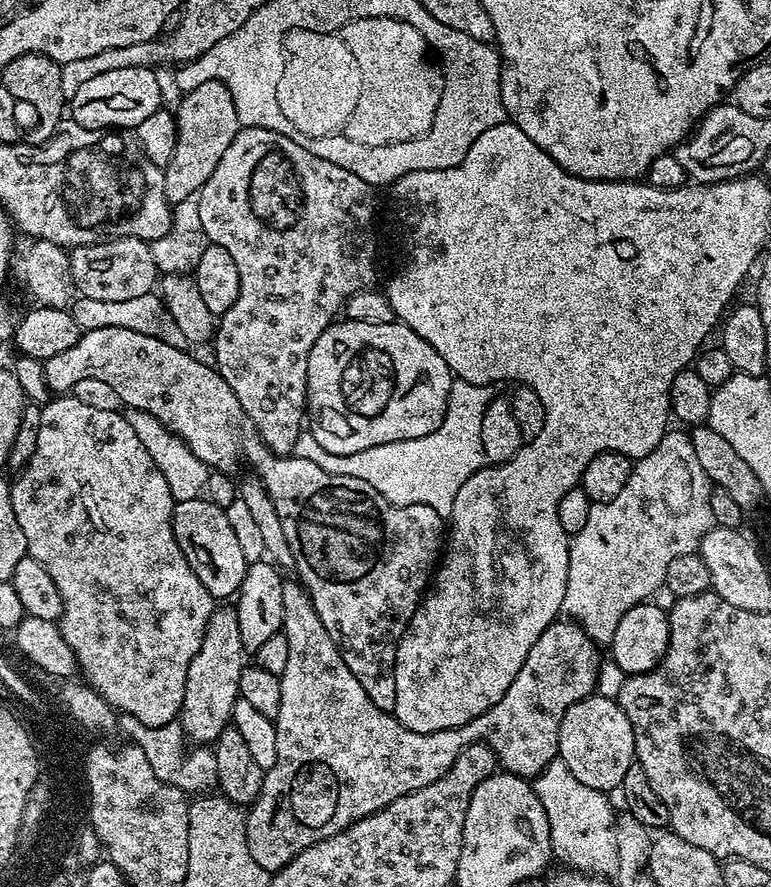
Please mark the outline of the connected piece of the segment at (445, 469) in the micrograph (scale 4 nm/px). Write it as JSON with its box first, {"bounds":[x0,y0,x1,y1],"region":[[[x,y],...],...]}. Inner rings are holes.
{"bounds":[295,379,494,518],"region":[[[453,379],[443,422],[438,430],[422,438],[370,446],[370,450],[362,450],[358,454],[330,454],[330,450],[322,450],[322,446],[318,446],[311,431],[304,430],[296,443],[295,455],[322,466],[322,470],[330,474],[370,482],[370,486],[374,486],[374,490],[378,490],[378,494],[392,504],[425,504],[438,510],[440,516],[448,518],[452,514],[454,498],[458,498],[458,490],[462,490],[462,482],[466,482],[466,478],[470,478],[479,468],[485,467],[482,416],[493,398],[494,388],[491,384]]]}

